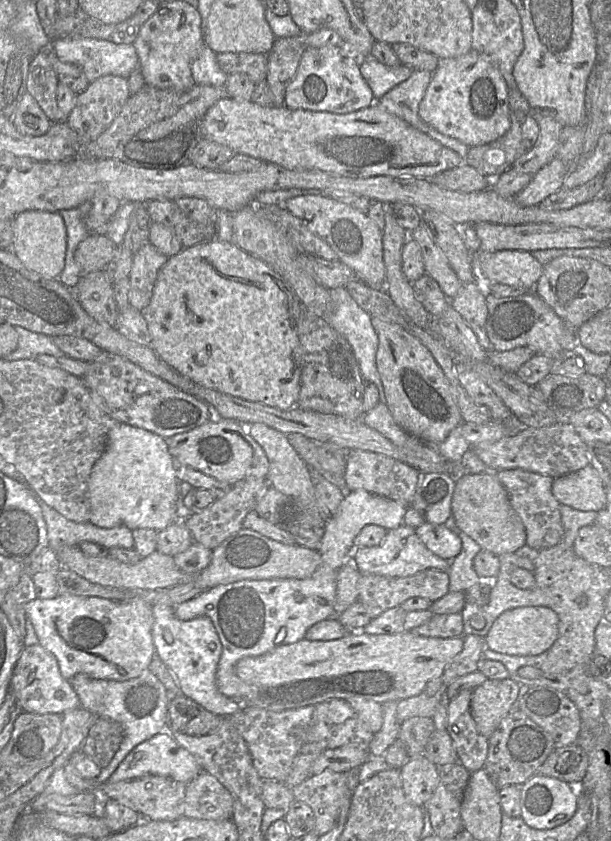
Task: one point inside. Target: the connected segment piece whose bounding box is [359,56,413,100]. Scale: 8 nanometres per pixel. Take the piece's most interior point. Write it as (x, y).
(381, 78)

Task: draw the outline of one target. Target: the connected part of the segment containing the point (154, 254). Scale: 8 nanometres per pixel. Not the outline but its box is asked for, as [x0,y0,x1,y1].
[129,242,168,311]

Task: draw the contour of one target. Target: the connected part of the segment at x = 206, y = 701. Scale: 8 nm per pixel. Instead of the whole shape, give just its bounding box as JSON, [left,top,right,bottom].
[152,603,242,717]

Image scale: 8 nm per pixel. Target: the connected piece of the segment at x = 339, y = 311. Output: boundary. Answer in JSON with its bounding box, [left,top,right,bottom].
[323,287,385,403]

